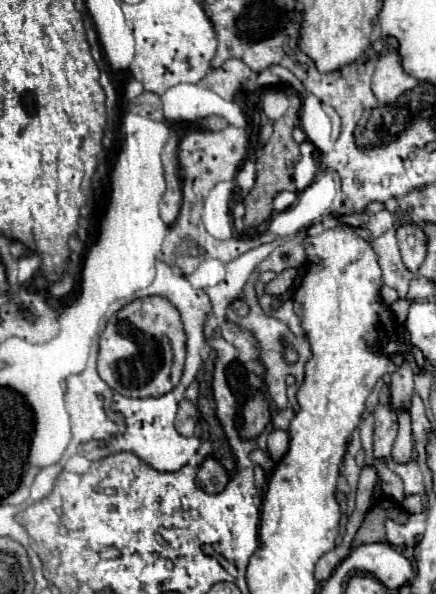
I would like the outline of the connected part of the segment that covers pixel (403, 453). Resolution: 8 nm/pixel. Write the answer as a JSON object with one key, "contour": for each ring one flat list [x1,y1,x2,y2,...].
{"contour":[[398,412,398,436,392,446,392,460,398,464,404,464,410,460,412,454,412,430,410,430,410,416,408,412]]}

